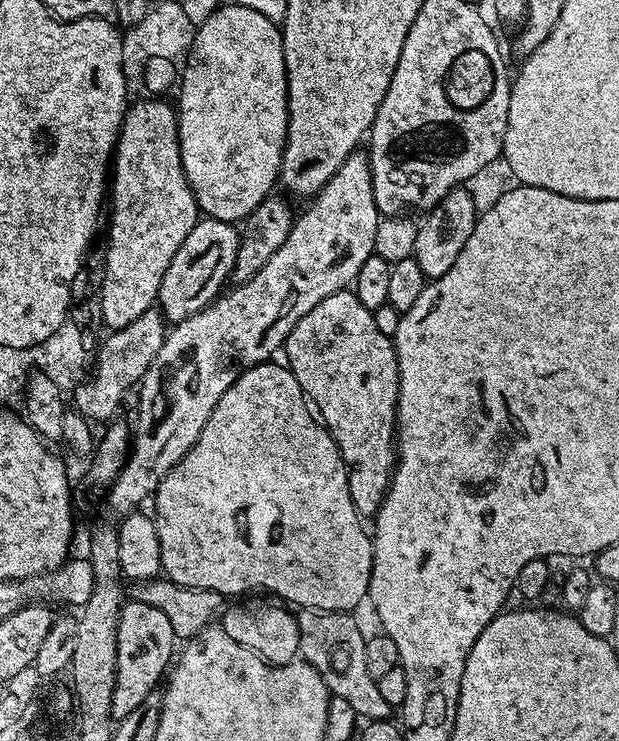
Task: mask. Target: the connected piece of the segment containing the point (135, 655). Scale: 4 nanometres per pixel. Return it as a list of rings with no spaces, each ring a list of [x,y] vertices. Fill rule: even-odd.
[[[133,599],[122,604],[117,626],[117,672],[112,706],[116,720],[126,718],[126,714],[146,699],[146,694],[157,691],[159,684],[156,683],[165,679],[174,660],[172,647],[177,644],[170,618],[166,618],[162,610],[154,610],[154,606]]]

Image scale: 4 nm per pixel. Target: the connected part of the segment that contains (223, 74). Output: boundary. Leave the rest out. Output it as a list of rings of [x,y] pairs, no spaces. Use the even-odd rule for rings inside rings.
[[[225,3],[217,8],[214,14],[210,14],[210,18],[206,18],[206,22],[202,22],[197,27],[193,46],[187,54],[182,75],[178,80],[179,88],[180,104],[178,103],[176,121],[180,131],[180,153],[188,185],[196,199],[196,207],[205,217],[214,220],[224,220],[227,224],[242,222],[248,217],[250,210],[254,210],[254,206],[262,203],[267,196],[273,195],[275,188],[272,187],[277,187],[280,179],[280,163],[288,133],[288,79],[286,78],[284,34],[281,25],[266,18],[266,14],[258,14],[258,10],[246,10],[246,6],[230,6]]]

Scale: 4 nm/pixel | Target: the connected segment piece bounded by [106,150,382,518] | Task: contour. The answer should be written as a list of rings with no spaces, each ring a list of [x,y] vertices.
[[[357,150],[355,152],[351,152],[349,156],[346,158],[346,162],[342,162],[342,166],[338,166],[338,170],[334,174],[334,178],[330,178],[330,182],[326,182],[326,186],[322,186],[322,190],[317,192],[315,196],[311,197],[310,203],[312,204],[309,206],[308,209],[305,210],[303,213],[302,211],[297,215],[296,223],[293,224],[292,229],[290,230],[290,238],[286,238],[286,242],[282,242],[282,246],[279,250],[277,250],[272,257],[270,258],[270,262],[266,262],[266,266],[262,266],[262,270],[258,270],[258,274],[254,274],[254,278],[250,278],[245,282],[245,284],[238,284],[232,287],[229,287],[227,291],[223,294],[216,297],[215,300],[212,301],[211,304],[207,304],[202,310],[198,310],[196,313],[193,314],[190,318],[186,318],[182,322],[178,322],[177,324],[172,324],[171,327],[167,329],[164,333],[164,341],[162,342],[162,350],[158,350],[158,354],[154,354],[154,362],[150,362],[150,366],[146,370],[146,374],[144,375],[143,380],[140,381],[138,385],[138,393],[140,392],[140,401],[136,404],[136,428],[134,424],[134,431],[131,433],[130,436],[130,451],[128,453],[128,460],[125,462],[122,470],[118,474],[118,478],[112,483],[112,487],[107,489],[106,492],[106,504],[108,500],[108,504],[110,507],[113,508],[114,511],[117,512],[117,517],[123,518],[131,514],[131,512],[137,511],[141,507],[140,504],[143,500],[151,501],[153,497],[156,495],[156,491],[158,490],[158,486],[162,482],[162,478],[166,478],[166,474],[170,474],[170,470],[172,467],[181,460],[186,453],[194,446],[194,442],[198,442],[198,434],[202,434],[202,426],[206,426],[206,418],[210,418],[210,414],[214,414],[214,406],[218,406],[218,398],[222,398],[222,394],[226,394],[226,390],[230,390],[230,386],[236,379],[239,378],[240,375],[243,374],[246,370],[250,370],[254,366],[258,366],[259,364],[271,361],[273,359],[272,356],[281,351],[284,347],[284,340],[290,334],[290,330],[294,330],[294,326],[297,322],[300,321],[306,314],[310,314],[310,310],[314,310],[314,306],[318,306],[318,302],[322,302],[322,298],[330,298],[330,294],[334,294],[335,292],[343,292],[345,289],[349,287],[355,281],[356,275],[358,274],[358,270],[362,270],[362,262],[366,262],[366,258],[370,258],[374,255],[374,234],[378,234],[378,222],[382,218],[380,215],[380,211],[378,210],[378,206],[374,202],[374,182],[372,181],[372,171],[370,170],[370,162],[368,161],[368,154],[367,151],[364,150]]]

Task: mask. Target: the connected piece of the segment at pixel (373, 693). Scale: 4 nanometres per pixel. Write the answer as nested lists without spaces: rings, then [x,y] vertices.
[[[301,608],[295,613],[300,627],[299,655],[305,664],[314,666],[326,682],[332,696],[342,698],[354,706],[357,717],[365,721],[386,720],[393,715],[393,708],[378,691],[378,680],[370,678],[366,667],[366,632],[360,629],[352,612],[335,612],[317,608]]]

